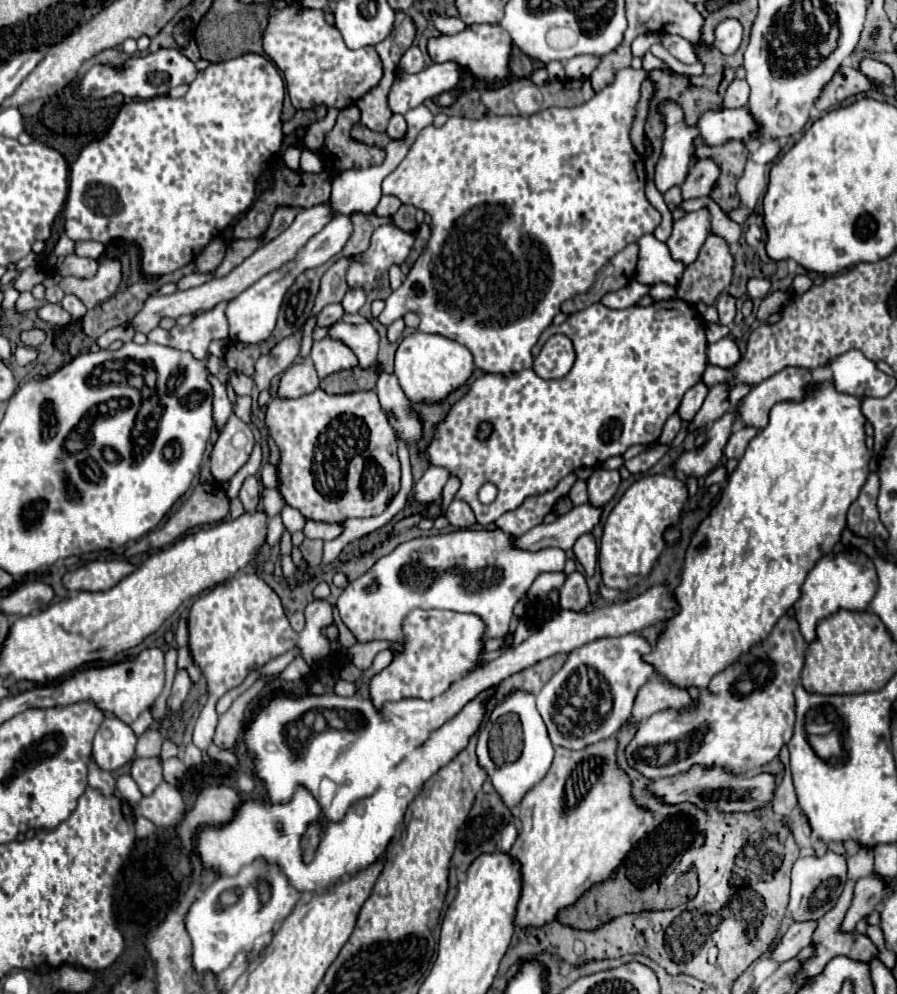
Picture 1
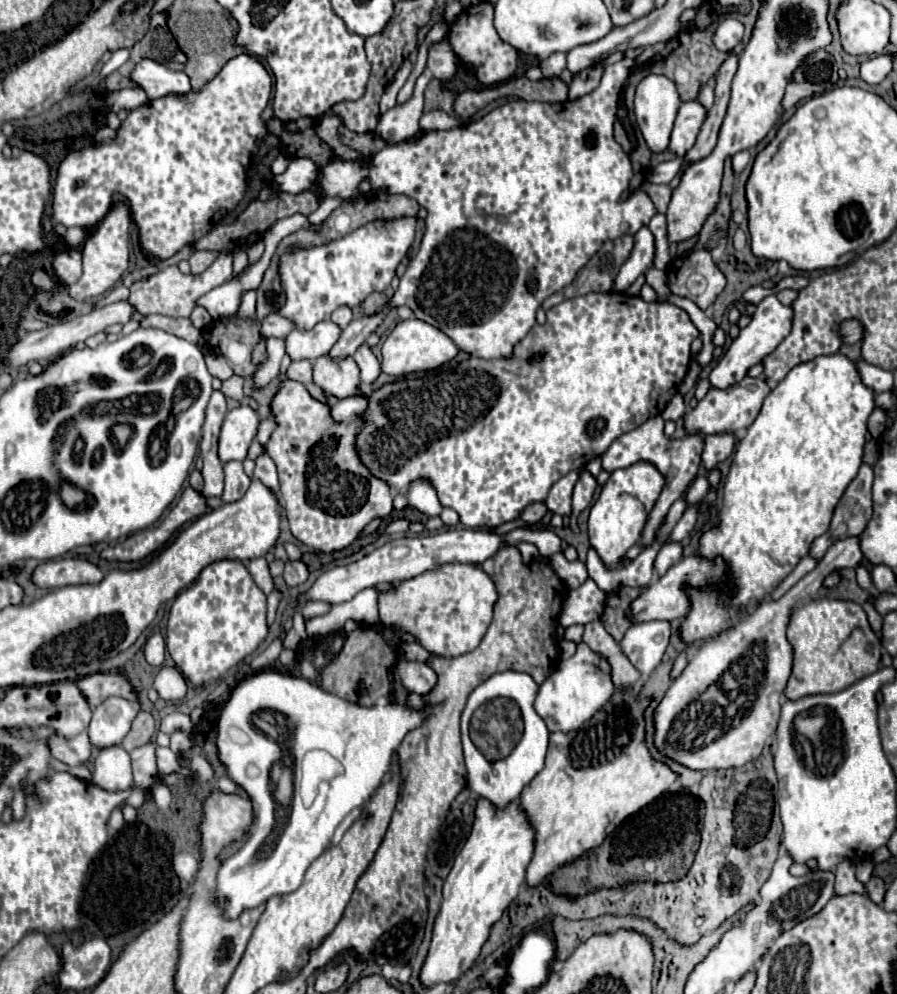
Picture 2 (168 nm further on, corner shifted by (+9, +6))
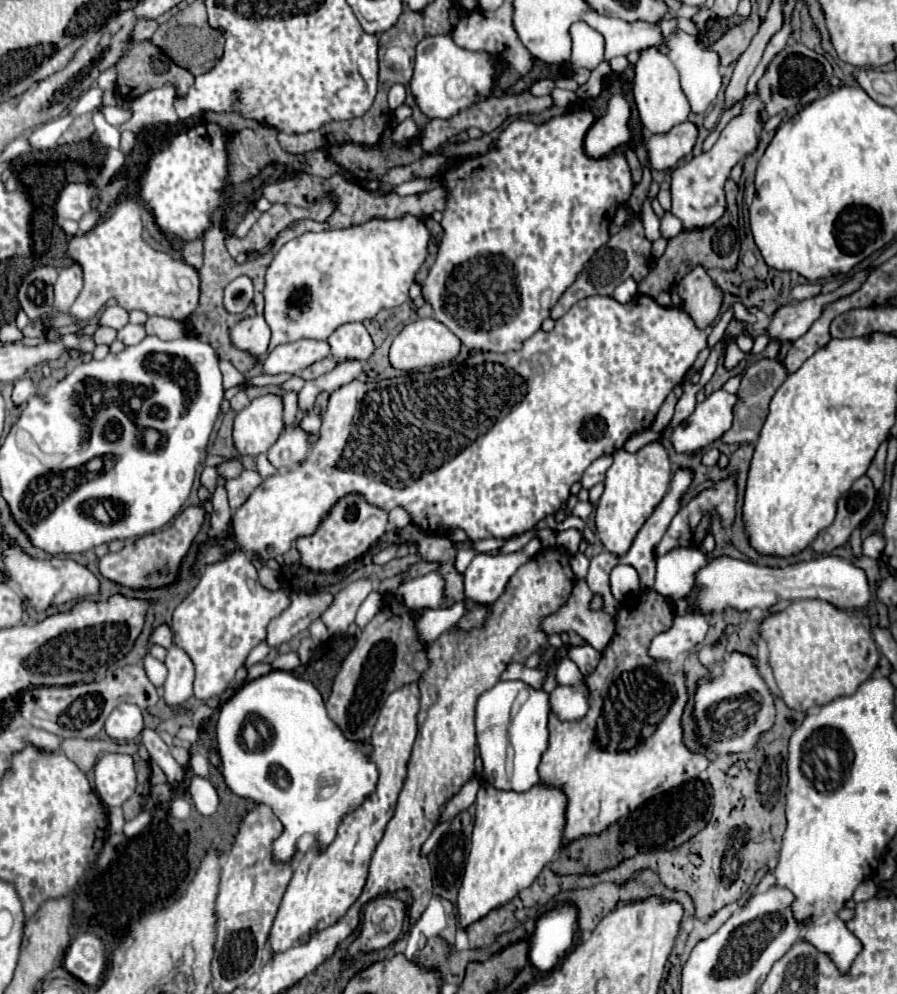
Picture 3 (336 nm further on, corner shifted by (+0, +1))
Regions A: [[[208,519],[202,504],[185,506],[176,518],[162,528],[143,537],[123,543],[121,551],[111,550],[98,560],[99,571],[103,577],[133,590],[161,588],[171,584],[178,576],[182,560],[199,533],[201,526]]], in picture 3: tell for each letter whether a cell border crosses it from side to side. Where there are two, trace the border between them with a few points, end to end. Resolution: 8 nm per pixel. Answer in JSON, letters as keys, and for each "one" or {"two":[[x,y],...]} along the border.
{"A":"one"}

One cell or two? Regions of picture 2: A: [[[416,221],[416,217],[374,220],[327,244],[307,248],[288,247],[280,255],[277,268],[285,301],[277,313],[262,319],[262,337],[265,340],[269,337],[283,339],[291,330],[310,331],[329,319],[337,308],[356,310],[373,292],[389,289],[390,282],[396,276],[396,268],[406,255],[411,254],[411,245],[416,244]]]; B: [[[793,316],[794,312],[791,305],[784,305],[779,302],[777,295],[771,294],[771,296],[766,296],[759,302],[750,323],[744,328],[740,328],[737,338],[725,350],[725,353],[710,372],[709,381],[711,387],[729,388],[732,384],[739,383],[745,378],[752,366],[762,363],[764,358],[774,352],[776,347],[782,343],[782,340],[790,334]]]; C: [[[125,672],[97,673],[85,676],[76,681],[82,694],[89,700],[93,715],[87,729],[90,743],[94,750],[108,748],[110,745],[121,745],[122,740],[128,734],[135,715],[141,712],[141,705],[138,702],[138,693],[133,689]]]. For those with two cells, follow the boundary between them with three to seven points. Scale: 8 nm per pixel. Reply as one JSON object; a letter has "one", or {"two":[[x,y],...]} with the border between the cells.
{"A":{"two":[[276,313],[292,322],[295,328]]},"B":"one","C":{"two":[[137,700],[128,699],[122,695],[110,695],[92,708]]}}

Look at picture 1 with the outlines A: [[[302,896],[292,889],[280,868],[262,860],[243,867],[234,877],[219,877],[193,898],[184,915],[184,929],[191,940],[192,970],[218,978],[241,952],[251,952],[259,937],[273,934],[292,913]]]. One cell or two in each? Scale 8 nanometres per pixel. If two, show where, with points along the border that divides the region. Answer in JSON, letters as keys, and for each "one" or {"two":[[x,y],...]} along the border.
{"A":"one"}

